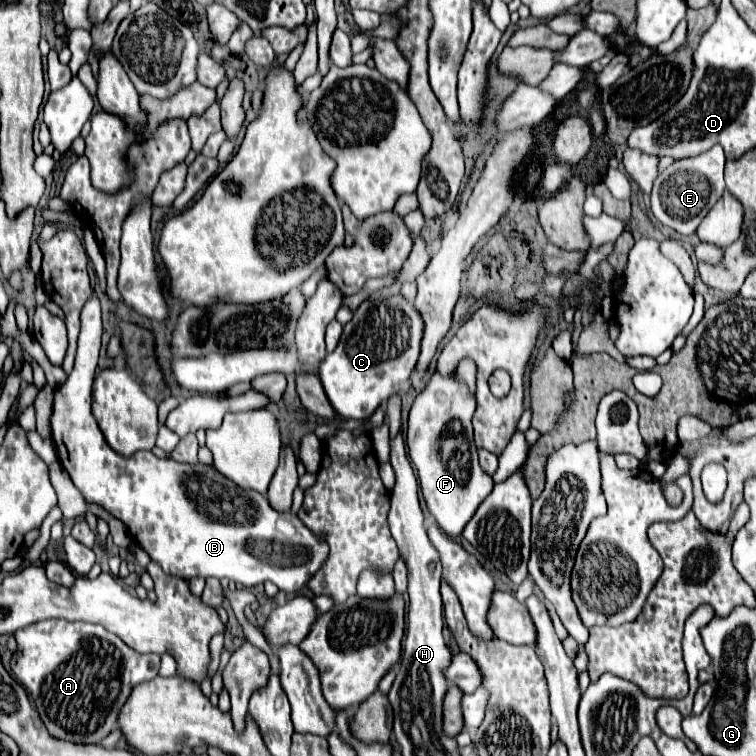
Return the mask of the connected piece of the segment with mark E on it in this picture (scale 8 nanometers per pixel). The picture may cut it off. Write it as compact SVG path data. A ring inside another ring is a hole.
M713 146L711 150L695 156L673 162L669 168L665 168L653 182L651 190L651 212L653 216L673 228L679 234L693 234L705 218L705 214L713 208L713 204L723 196L725 182L723 182L723 166L725 166L725 154L721 146Z

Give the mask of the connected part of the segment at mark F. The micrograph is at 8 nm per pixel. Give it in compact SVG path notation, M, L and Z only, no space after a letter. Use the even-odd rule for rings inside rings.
M459 362L457 374L453 374L453 378L445 378L435 372L431 382L417 396L417 400L413 402L411 412L409 412L409 430L407 430L409 458L417 470L421 494L425 498L425 504L427 504L431 516L437 520L441 530L451 538L461 536L465 524L473 518L477 506L493 490L493 478L481 470L477 454L475 454L477 450L473 446L473 428L471 428L471 418L473 418L473 410L475 410L473 390L475 390L473 362ZM453 420L459 420L463 428L453 426ZM439 438L441 440L443 438L457 440L455 444L457 446L463 444L463 450L441 452Z

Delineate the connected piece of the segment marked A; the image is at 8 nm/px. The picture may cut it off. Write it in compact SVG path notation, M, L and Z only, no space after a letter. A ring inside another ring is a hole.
M51 618L35 622L25 630L17 630L15 640L17 652L11 664L11 672L27 688L49 734L57 740L75 744L97 744L101 738L105 738L117 724L117 714L135 684L153 680L159 670L157 654L139 654L131 650L119 636L107 632L97 624Z

